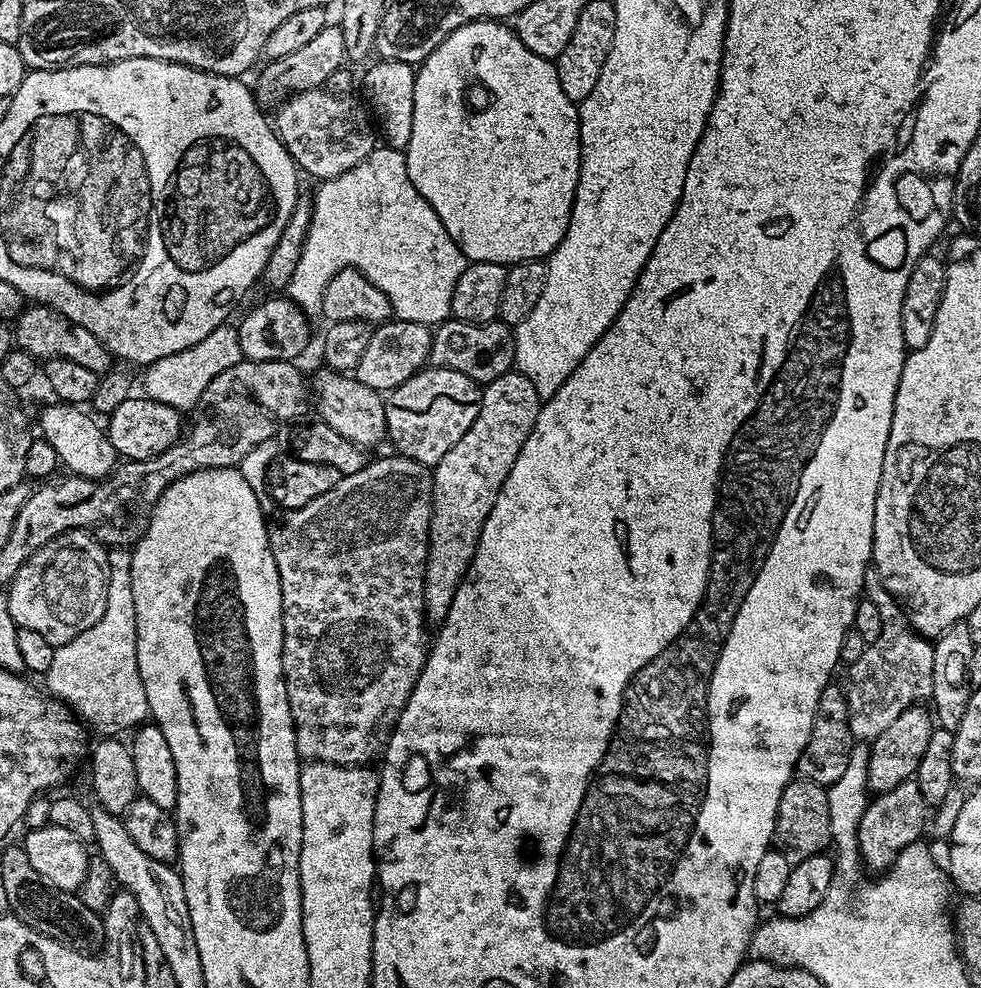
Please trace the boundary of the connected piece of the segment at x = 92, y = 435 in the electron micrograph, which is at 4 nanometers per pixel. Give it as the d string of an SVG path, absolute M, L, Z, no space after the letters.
M52 402L49 408L40 412L40 428L43 439L54 446L61 465L71 475L84 476L88 480L102 480L112 475L118 464L118 457L114 446L110 442L107 431L100 428L84 413L83 407L66 404L63 402Z

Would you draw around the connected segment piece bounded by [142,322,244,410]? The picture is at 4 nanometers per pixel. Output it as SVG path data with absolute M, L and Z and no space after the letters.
M225 322L219 328L210 330L210 334L202 338L202 342L147 365L143 371L145 372L143 395L147 399L157 400L171 408L195 409L196 403L202 398L202 390L206 390L206 386L210 386L210 382L214 382L214 378L218 378L222 370L230 370L230 366L244 359L240 333L230 325L231 323Z

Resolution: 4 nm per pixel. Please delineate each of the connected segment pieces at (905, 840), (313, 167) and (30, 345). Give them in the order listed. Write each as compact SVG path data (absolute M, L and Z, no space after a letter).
M915 778L894 786L894 790L879 793L875 798L869 799L868 808L858 822L858 846L860 858L865 869L868 868L875 874L883 873L891 868L892 863L898 858L906 846L917 843L924 830L926 832L926 805L922 798L922 790L918 790Z
M308 88L305 92L292 93L275 109L276 134L305 177L317 176L320 182L333 180L338 174L346 174L346 170L358 166L358 162L377 147L378 132L373 117L369 109L357 100L335 96L324 88Z
M47 306L25 307L23 314L16 317L14 344L15 347L26 350L36 357L37 361L70 358L70 362L78 362L81 366L86 366L86 370L97 374L107 373L109 371L107 368L114 364L112 353L98 337L90 334L90 330L86 330L86 326L78 326L78 322Z

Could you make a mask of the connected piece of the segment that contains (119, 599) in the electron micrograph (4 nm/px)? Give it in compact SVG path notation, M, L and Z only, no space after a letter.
M115 546L107 549L108 554L108 589L106 590L106 610L102 610L102 618L90 626L90 630L82 630L78 638L74 638L65 644L57 644L54 647L54 658L50 662L50 670L42 674L42 680L48 683L47 691L57 700L63 700L73 713L81 721L92 724L105 724L108 728L128 728L135 729L137 726L145 723L149 719L150 713L148 703L146 702L146 686L142 686L142 674L138 670L138 626L136 625L136 615L134 614L134 586L132 585L132 554L128 548L117 548Z

